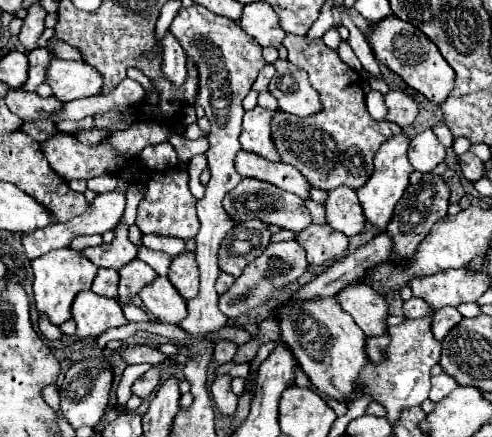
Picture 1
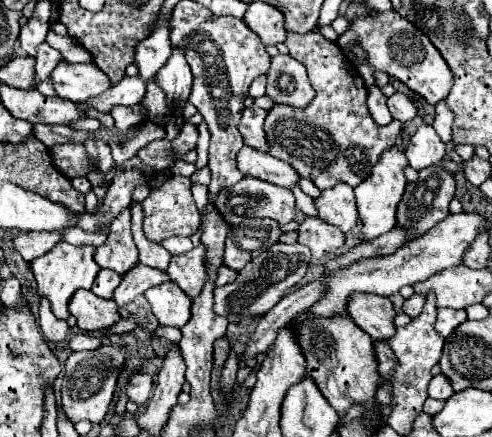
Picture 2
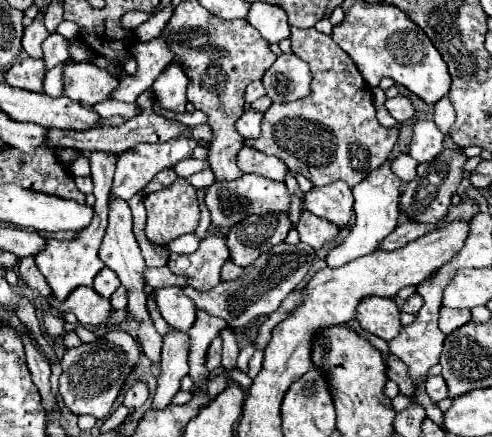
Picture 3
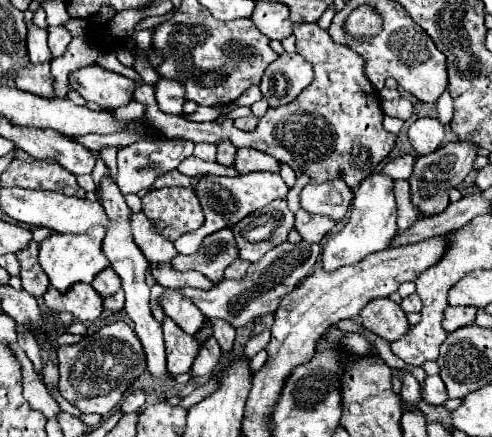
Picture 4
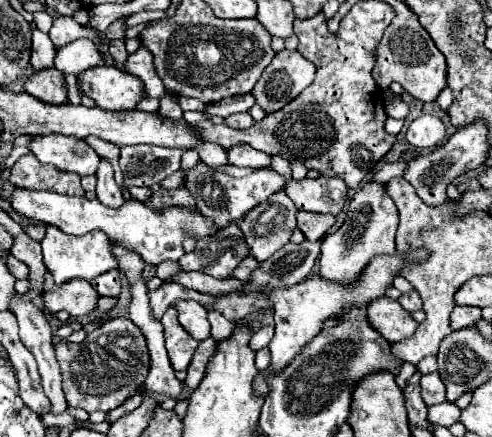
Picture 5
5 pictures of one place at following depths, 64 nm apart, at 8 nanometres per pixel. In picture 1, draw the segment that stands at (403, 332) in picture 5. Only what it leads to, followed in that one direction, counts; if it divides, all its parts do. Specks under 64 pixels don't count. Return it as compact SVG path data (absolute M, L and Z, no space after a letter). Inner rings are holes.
M344 288L338 292L338 304L354 318L366 336L388 334L388 302L382 294L372 292L372 288Z

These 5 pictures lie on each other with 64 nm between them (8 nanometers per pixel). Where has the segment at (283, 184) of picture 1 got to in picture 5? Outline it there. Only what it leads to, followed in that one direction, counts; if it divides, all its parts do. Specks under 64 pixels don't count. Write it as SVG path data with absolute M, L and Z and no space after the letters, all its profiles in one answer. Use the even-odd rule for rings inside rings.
M236 144L228 148L228 160L234 166L248 166L248 168L264 168L270 166L270 156L252 148L250 144Z

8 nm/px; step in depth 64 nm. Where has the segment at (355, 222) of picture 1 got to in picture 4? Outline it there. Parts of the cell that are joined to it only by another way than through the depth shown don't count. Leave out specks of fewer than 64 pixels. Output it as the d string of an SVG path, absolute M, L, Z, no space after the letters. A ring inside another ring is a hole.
M338 178L320 184L310 182L300 192L300 208L312 214L330 216L336 222L346 216L350 200L352 200L352 190Z

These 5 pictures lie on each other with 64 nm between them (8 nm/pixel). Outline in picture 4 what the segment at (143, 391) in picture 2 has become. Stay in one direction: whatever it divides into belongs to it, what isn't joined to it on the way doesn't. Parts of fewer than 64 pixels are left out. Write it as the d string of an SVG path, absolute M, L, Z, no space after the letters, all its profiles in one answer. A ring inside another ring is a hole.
M134 390L134 392L130 392L130 394L124 398L124 402L122 402L122 406L120 406L120 412L124 412L124 414L128 414L128 412L138 412L138 410L142 408L142 404L144 404L144 392L142 392L142 390Z

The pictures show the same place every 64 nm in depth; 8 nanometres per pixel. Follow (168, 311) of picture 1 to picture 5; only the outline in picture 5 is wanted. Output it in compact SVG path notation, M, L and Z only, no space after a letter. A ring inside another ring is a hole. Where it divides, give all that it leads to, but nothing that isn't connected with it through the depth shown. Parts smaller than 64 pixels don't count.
M178 300L176 308L178 308L178 320L190 336L194 336L196 340L204 340L212 336L206 320L206 310L202 304L194 300Z

